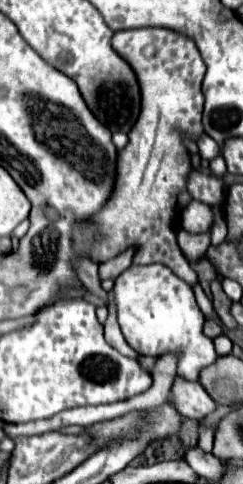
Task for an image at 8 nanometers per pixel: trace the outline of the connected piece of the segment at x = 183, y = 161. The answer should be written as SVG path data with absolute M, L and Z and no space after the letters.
M146 27L146 29L126 29L126 31L116 31L112 37L112 47L114 51L128 61L132 71L138 77L140 83L140 95L142 95L142 109L138 115L138 121L130 129L128 145L118 151L118 179L114 183L114 191L110 193L110 199L102 205L102 211L94 213L92 219L86 223L78 223L78 227L72 233L74 249L78 253L88 255L96 263L104 263L118 253L124 253L128 247L134 247L134 263L138 265L148 265L148 263L166 263L180 279L186 283L194 285L196 273L182 255L178 243L176 243L176 223L178 215L184 211L184 207L192 201L192 195L186 189L188 175L192 173L190 165L190 153L184 145L184 139L198 141L200 135L204 133L202 129L202 79L206 65L192 43L186 35L180 35L170 29L160 29L160 27Z

